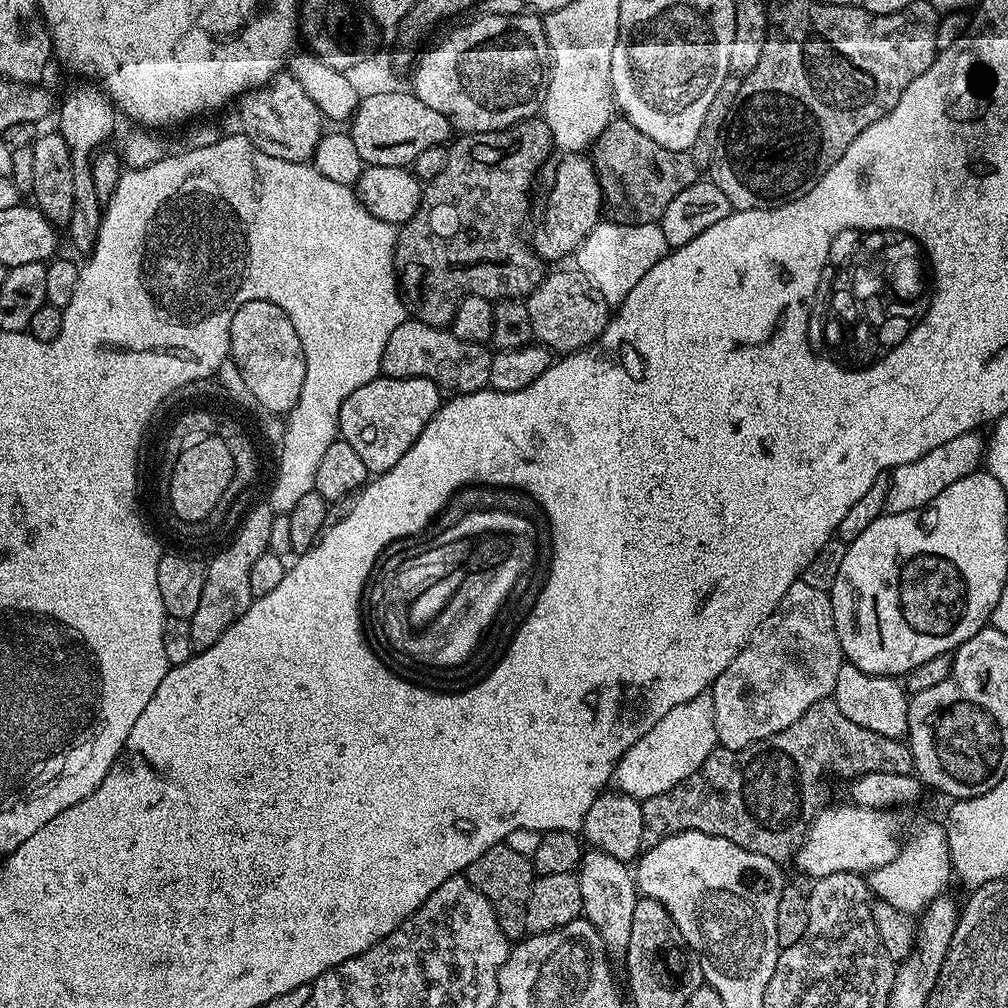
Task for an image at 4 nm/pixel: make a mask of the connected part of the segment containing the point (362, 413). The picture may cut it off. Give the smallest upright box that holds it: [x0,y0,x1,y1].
[338,374,441,474]

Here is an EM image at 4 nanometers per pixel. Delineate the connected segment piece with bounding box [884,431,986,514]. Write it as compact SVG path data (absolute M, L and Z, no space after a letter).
M975 431L950 438L950 442L942 442L942 446L930 450L930 454L922 454L922 458L892 469L885 513L902 514L915 508L925 508L931 500L938 498L938 494L942 494L942 490L946 490L946 486L954 486L958 478L977 472L986 460L986 440L980 435L979 431Z

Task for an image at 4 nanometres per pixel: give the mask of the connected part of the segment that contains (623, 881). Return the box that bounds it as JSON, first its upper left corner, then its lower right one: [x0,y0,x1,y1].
[578,850,638,958]

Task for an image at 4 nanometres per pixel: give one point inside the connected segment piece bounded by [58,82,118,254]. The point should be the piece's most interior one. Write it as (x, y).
(87, 119)

